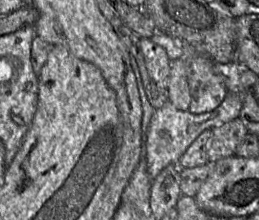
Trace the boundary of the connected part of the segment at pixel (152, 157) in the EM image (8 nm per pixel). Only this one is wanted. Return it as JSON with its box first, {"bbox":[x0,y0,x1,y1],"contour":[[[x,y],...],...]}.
{"bbox":[144,93,243,179],"contour":[[[228,93],[215,110],[206,113],[194,114],[187,110],[182,111],[169,102],[155,109],[144,138],[144,159],[149,177],[154,179],[165,167],[177,164],[182,154],[203,131],[239,118],[242,104],[243,97],[240,94]]]}

